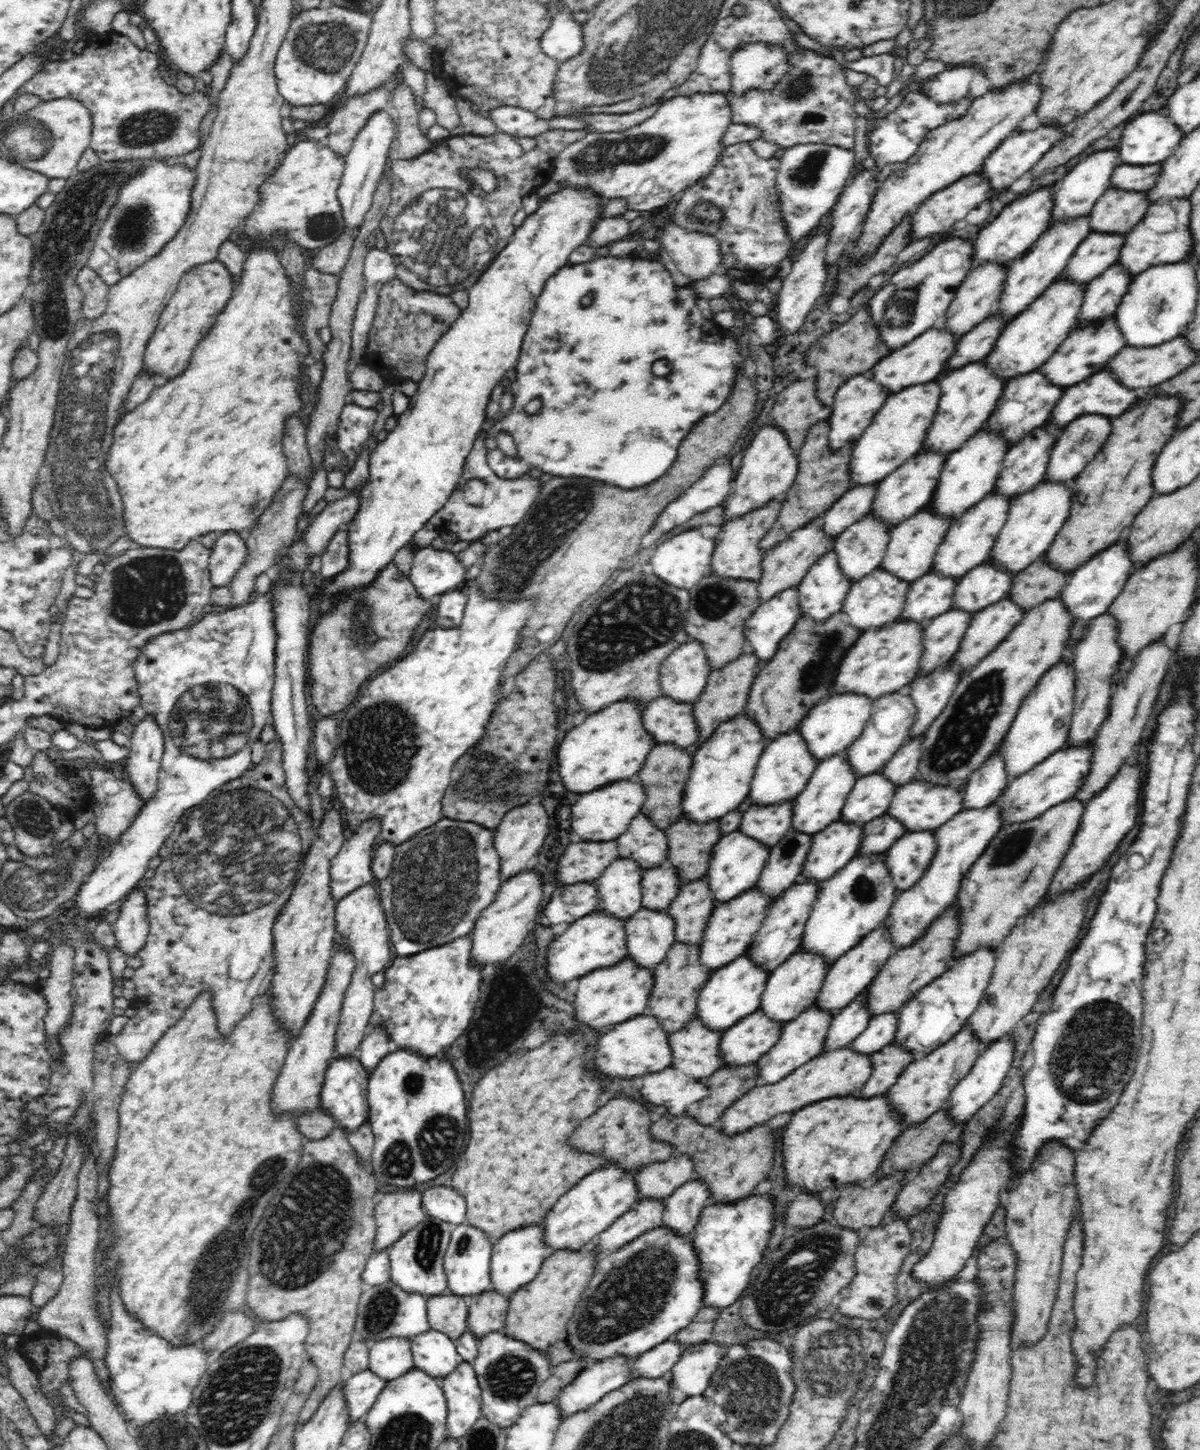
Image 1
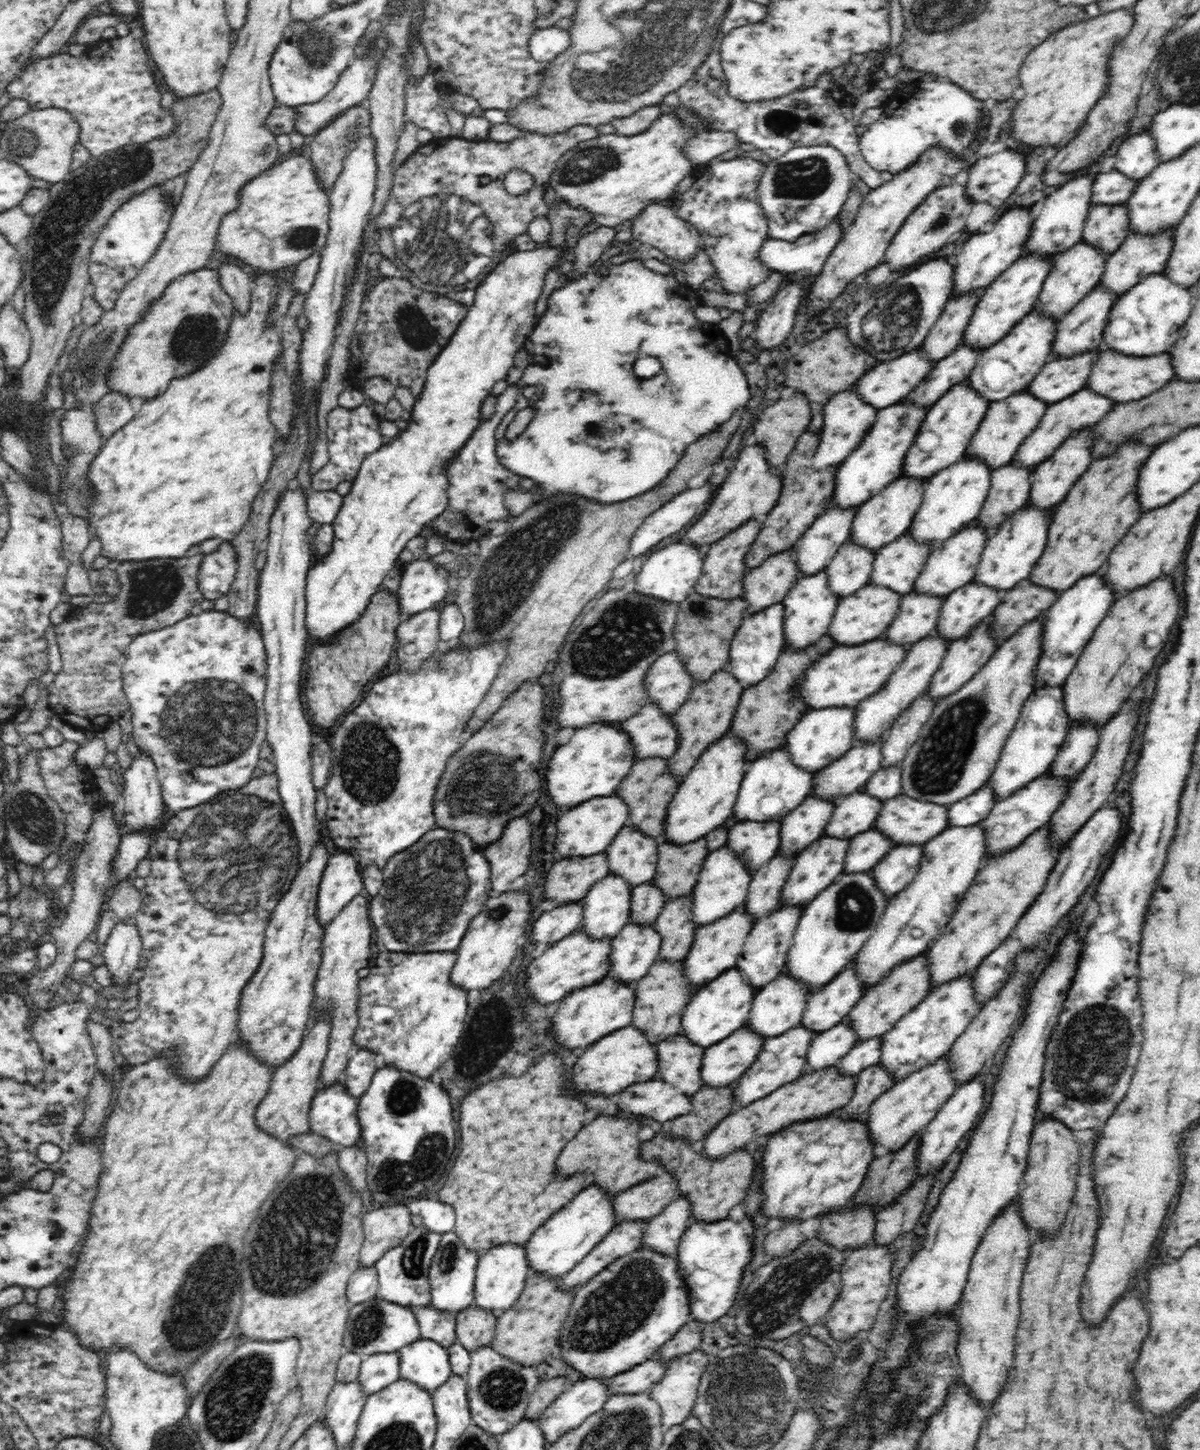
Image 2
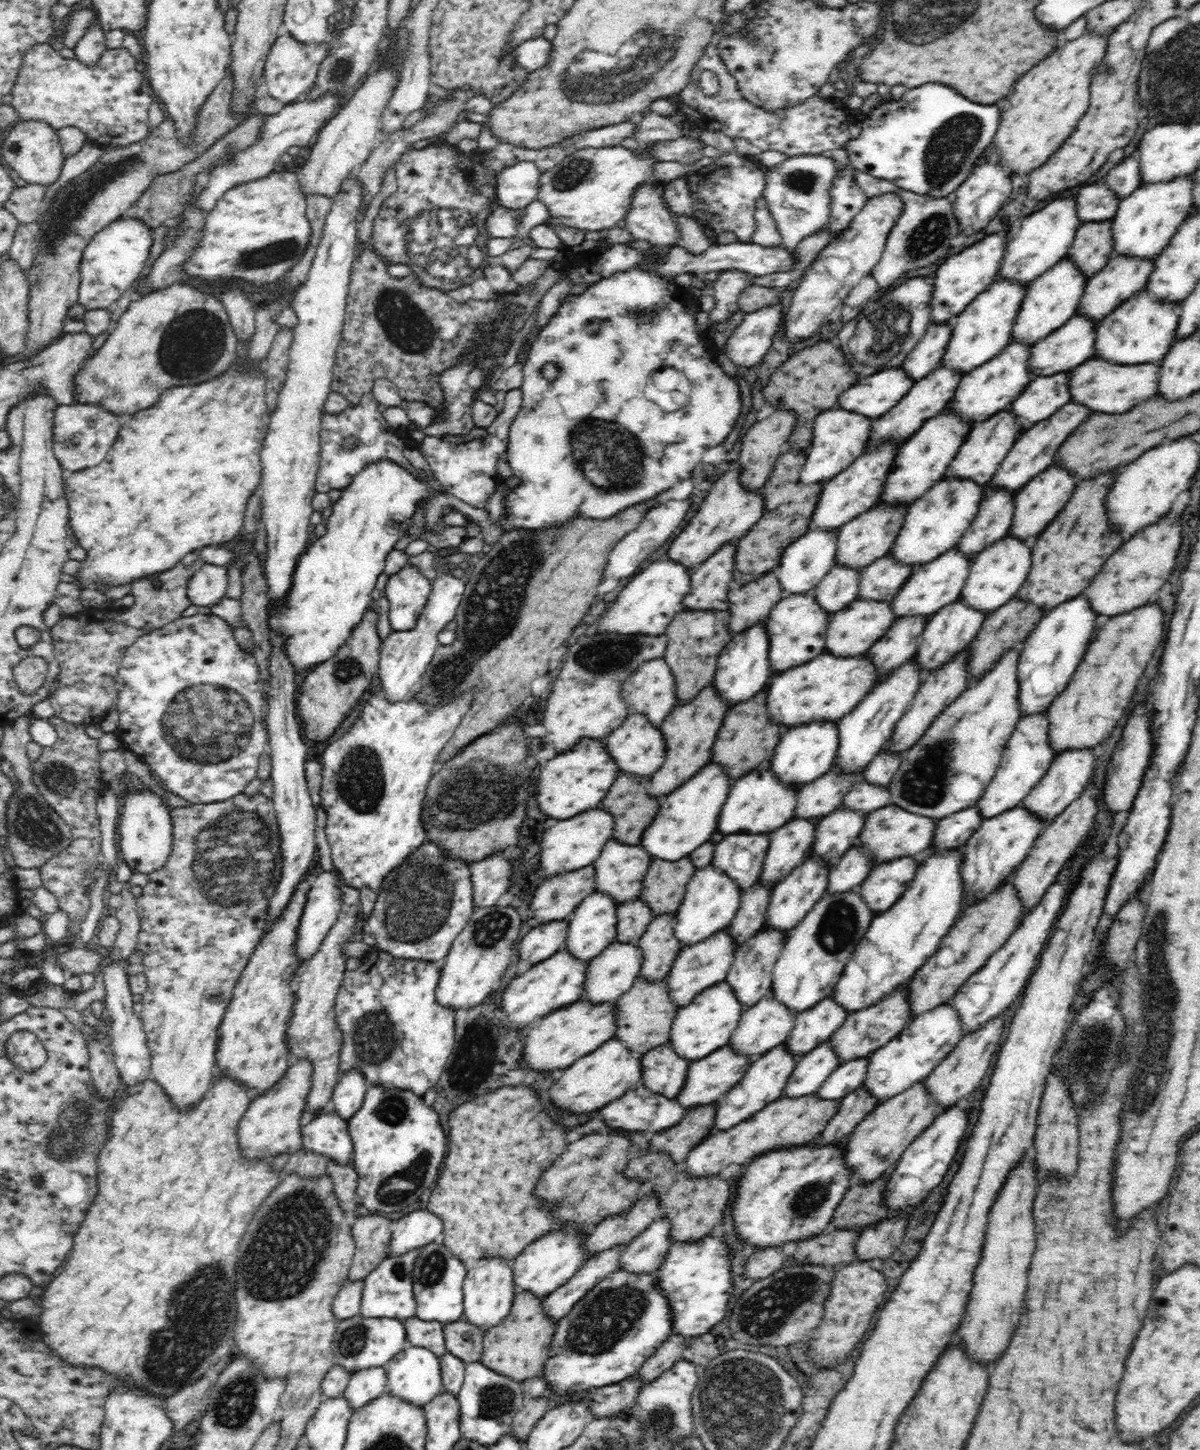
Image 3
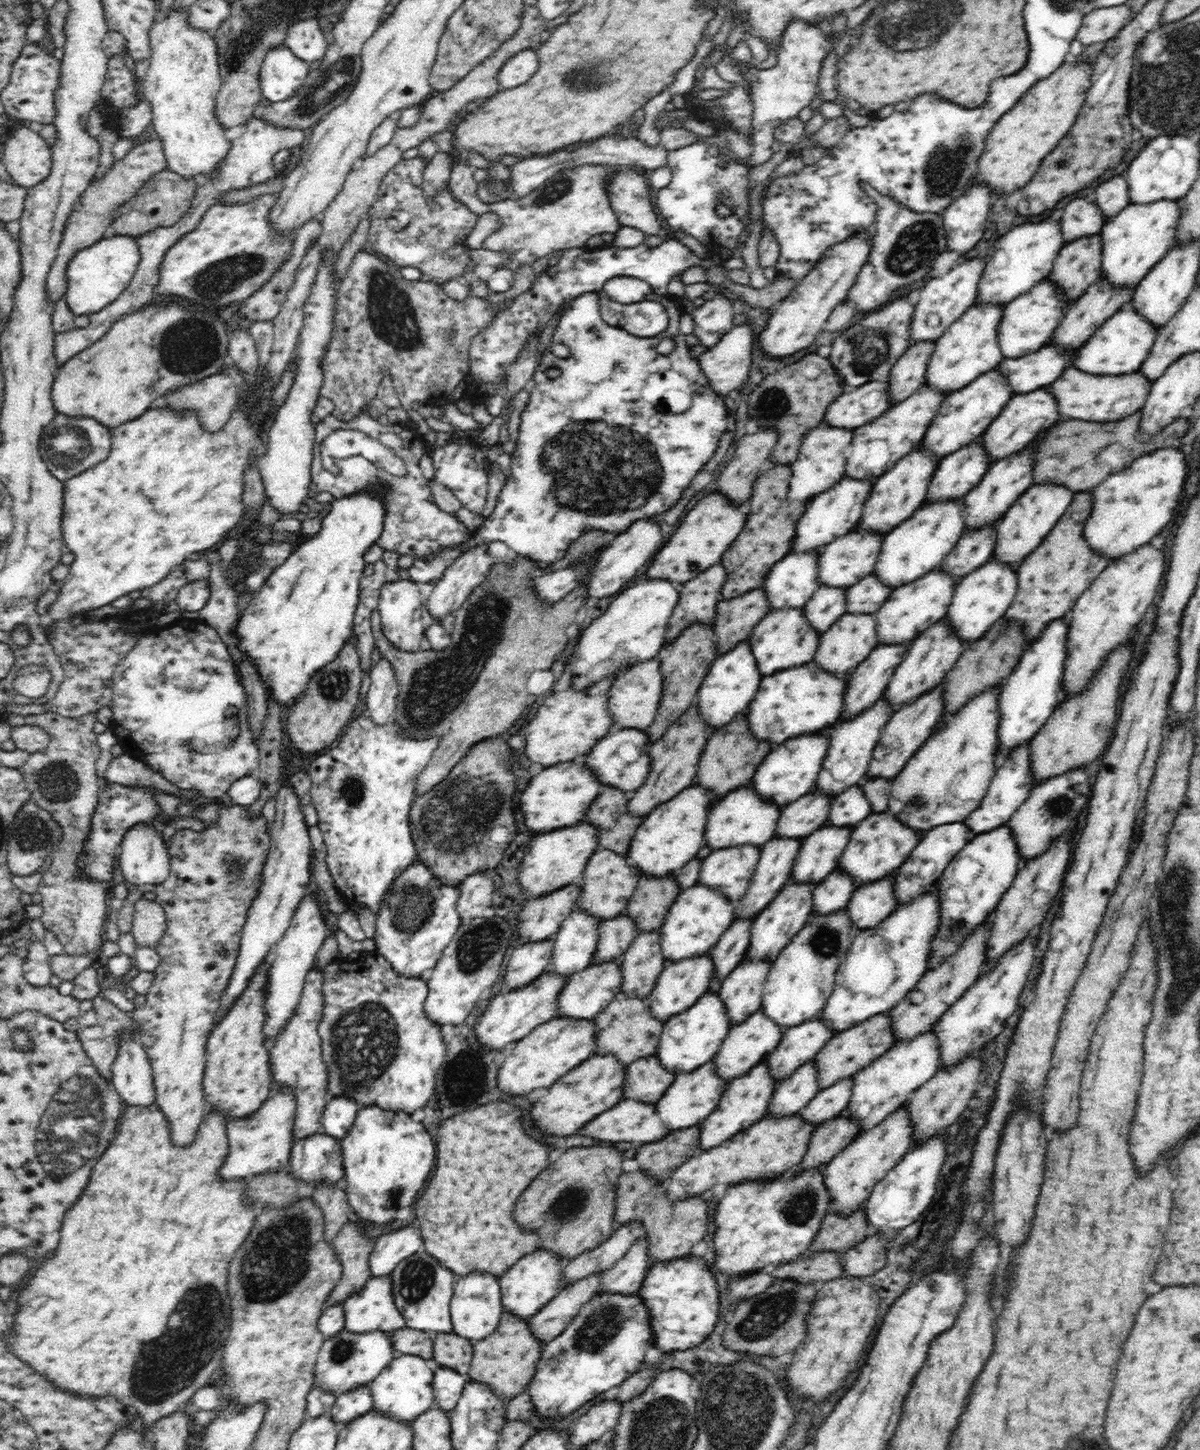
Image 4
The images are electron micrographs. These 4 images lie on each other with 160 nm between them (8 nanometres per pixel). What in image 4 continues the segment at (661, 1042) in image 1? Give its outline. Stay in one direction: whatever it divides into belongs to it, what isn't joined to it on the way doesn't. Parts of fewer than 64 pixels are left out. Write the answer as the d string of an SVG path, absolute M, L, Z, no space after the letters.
M594 1054L559 1078L532 1108L532 1126L548 1136L570 1136L598 1114L610 1110L624 1095L625 1065L611 1054Z

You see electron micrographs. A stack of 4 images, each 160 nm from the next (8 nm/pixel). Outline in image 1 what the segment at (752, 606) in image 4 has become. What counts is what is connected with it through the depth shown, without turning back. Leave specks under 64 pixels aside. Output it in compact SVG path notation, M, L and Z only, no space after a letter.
M812 520L805 524L803 528L792 532L792 535L776 547L763 553L763 573L759 580L759 597L762 602L768 602L772 596L776 596L780 591L786 590L790 586L799 586L800 581L806 576L810 567L828 551L833 551L836 539L830 539L822 531L821 522Z

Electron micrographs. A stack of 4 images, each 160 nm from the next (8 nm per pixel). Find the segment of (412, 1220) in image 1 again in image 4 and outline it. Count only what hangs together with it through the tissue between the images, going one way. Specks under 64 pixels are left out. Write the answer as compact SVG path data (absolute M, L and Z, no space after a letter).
M357 1221L346 1224L336 1235L332 1245L342 1265L342 1274L337 1285L330 1292L325 1306L340 1304L358 1292L371 1278L369 1256L375 1239L364 1235L364 1228Z

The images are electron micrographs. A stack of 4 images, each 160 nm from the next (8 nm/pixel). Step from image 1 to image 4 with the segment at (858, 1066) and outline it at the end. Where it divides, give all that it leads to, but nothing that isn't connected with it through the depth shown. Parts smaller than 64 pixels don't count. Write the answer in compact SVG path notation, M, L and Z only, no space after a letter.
M799 1113L784 1118L766 1115L748 1130L734 1134L720 1146L714 1146L710 1150L702 1149L698 1155L679 1166L664 1184L668 1200L676 1202L700 1196L706 1190L712 1190L716 1184L730 1186L746 1180L772 1180L784 1172L791 1172L803 1159L815 1128L811 1122L804 1122Z

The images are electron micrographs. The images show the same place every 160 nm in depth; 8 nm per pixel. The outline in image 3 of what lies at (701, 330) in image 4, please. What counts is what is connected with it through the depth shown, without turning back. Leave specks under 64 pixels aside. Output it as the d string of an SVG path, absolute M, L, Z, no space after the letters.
M722 271L717 280L711 283L710 292L715 298L715 306L709 312L711 324L728 320L739 310L738 298L743 288L753 283L744 271Z

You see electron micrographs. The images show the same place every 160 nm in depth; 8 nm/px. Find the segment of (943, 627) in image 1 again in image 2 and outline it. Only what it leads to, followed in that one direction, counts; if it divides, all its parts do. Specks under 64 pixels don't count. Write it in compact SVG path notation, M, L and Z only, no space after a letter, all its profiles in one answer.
M937 631L918 640L907 648L904 660L899 664L899 667L890 675L886 684L855 706L854 717L854 738L856 745L860 746L862 742L872 742L876 738L883 736L887 730L892 728L895 720L901 712L904 712L918 696L927 692L932 676L939 669L940 663L944 658L946 649L950 640L941 638Z

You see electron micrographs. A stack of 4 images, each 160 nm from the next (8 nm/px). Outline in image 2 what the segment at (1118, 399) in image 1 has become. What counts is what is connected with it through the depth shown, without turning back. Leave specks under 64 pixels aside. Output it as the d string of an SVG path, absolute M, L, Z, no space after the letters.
M1082 388L1074 392L1074 394L1070 394L1064 400L1048 405L1040 424L1024 439L1024 442L1014 453L1011 462L1016 467L1035 469L1041 462L1050 458L1051 454L1056 452L1056 448L1063 444L1066 438L1070 438L1074 432L1078 432L1082 428L1093 426L1095 422L1104 418L1104 415L1108 414L1114 408L1114 405L1116 405L1116 402L1092 392L1089 388Z

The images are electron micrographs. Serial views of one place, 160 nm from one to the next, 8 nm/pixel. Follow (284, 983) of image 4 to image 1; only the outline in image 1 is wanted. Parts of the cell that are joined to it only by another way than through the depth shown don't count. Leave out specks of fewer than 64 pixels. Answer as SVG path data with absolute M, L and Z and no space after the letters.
M377 818L366 820L356 826L356 832L350 833L340 852L331 860L331 893L339 901L353 890L358 890L366 882L372 882L371 869L373 842L380 832Z

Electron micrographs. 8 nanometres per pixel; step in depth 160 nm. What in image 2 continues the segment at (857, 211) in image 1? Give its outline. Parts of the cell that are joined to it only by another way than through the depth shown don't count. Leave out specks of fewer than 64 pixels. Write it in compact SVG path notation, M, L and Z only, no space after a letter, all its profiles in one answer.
M839 214L828 224L826 228L822 228L818 232L804 235L796 242L788 242L785 240L768 239L759 250L759 262L764 267L768 267L770 271L782 273L784 276L797 273L799 271L808 271L806 274L818 275L824 268L824 262L828 255L832 252L837 242L840 242L844 228L839 223Z

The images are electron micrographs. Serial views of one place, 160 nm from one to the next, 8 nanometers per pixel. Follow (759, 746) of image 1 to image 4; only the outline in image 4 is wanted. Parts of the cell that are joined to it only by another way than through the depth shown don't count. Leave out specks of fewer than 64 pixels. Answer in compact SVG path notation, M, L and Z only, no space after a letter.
M691 785L668 800L656 806L644 816L632 835L626 857L629 866L641 870L645 876L668 876L688 864L700 848L705 846L704 831L708 811L715 804L713 797L705 788Z

